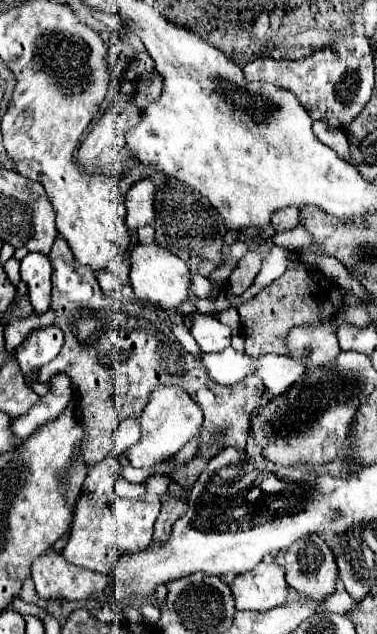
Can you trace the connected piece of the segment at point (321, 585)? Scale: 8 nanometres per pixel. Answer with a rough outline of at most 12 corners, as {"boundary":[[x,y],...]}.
{"boundary":[[309,535],[275,561],[301,597],[335,593],[337,565],[323,539]]}

